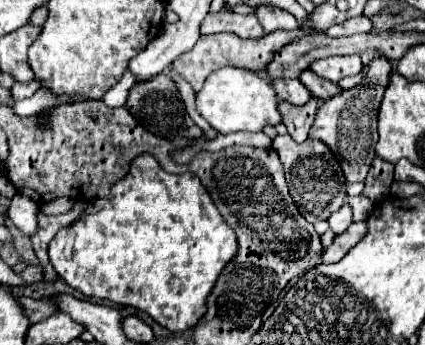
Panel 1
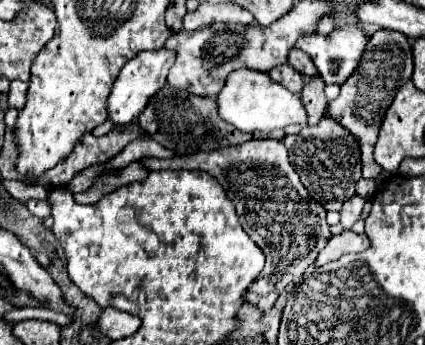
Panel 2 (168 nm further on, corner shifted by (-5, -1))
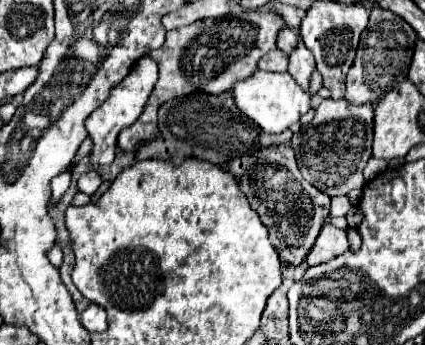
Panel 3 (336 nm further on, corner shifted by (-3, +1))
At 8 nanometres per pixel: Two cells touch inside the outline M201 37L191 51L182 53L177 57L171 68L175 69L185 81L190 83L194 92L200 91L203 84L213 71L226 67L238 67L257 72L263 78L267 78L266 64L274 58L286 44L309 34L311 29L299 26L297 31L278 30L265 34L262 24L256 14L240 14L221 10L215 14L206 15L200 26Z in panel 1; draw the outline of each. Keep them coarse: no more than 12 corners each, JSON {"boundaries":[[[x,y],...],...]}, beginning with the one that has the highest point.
{"boundaries":[[[256,14],[206,15],[204,36],[229,32],[244,40],[265,34]],[[278,30],[260,40],[229,32],[201,35],[171,68],[202,89],[213,71],[266,64],[286,44],[310,32]]]}

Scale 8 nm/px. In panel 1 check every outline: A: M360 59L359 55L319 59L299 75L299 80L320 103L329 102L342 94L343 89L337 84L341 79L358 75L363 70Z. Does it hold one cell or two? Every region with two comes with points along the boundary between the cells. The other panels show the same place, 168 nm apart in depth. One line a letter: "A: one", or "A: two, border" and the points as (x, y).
A: two, border (309, 69), (323, 77), (336, 84)

